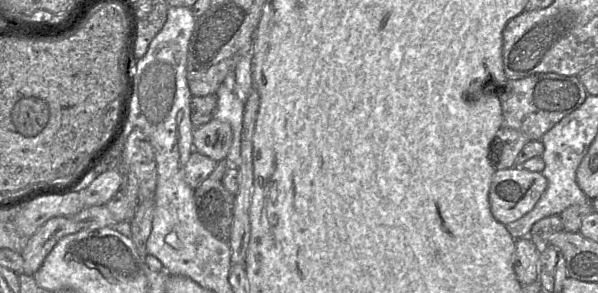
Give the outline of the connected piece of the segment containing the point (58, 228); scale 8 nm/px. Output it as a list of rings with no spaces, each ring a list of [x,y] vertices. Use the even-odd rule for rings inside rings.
[[[53,217],[46,221],[29,239],[22,252],[23,274],[34,276],[58,241],[80,230],[72,217]]]

